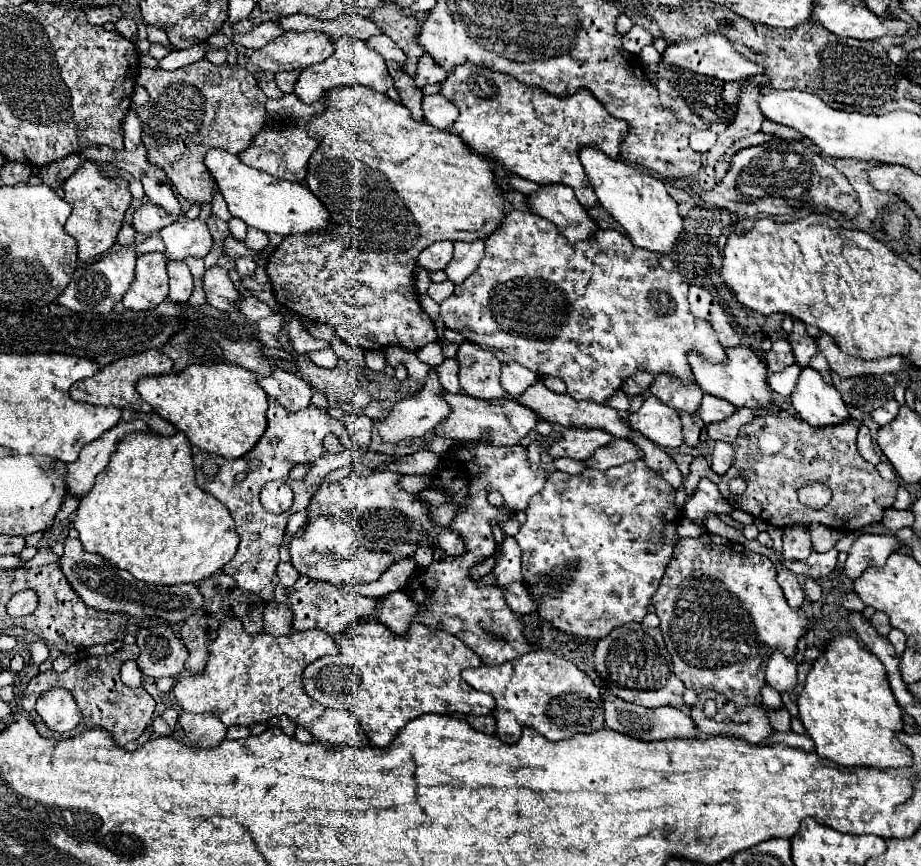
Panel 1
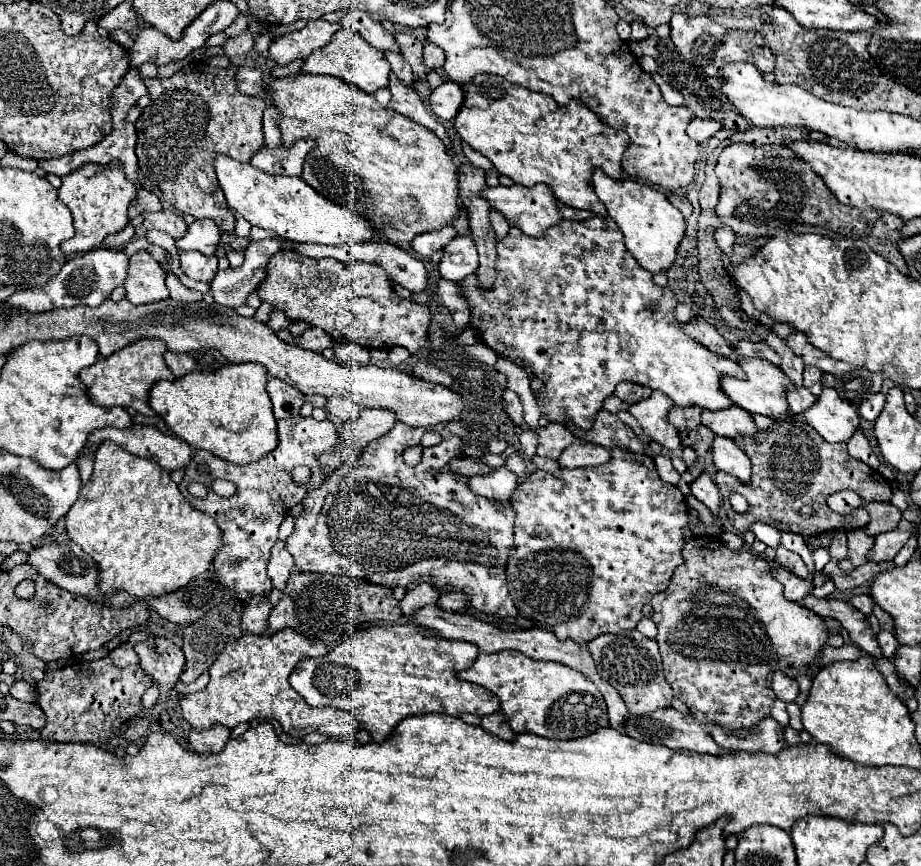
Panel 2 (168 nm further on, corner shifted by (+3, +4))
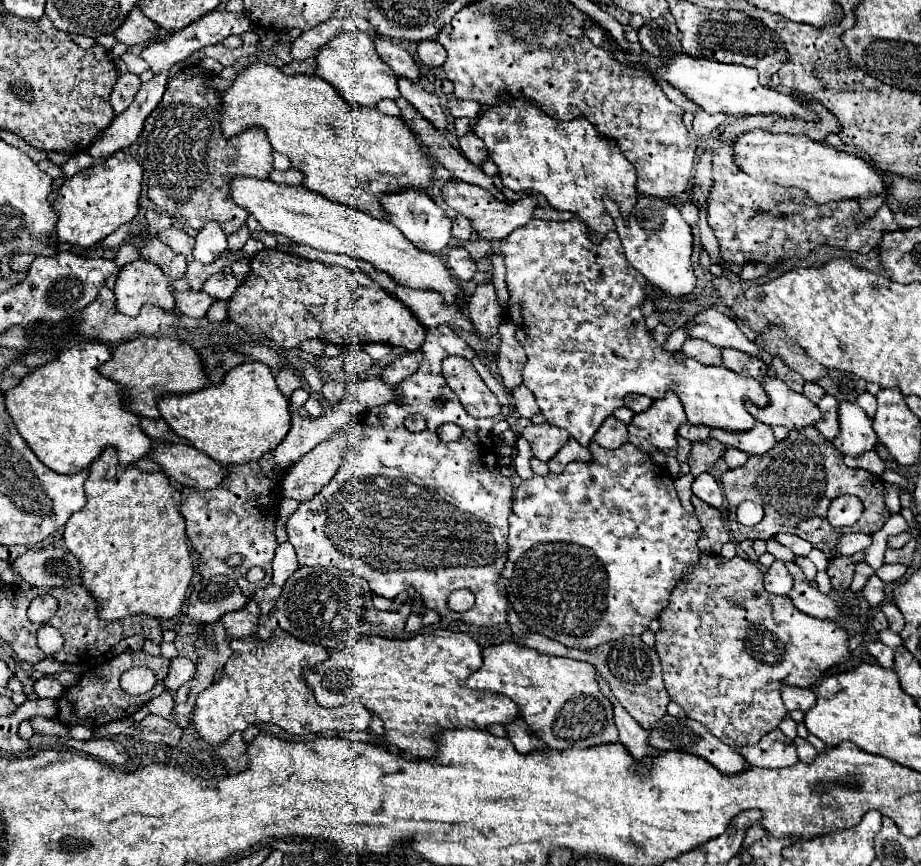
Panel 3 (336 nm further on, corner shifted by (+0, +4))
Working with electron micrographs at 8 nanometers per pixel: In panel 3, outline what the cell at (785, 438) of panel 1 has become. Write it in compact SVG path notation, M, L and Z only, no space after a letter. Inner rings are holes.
M806 426L798 430L794 428L788 432L786 440L776 442L774 448L770 448L770 452L760 454L760 456L748 456L748 462L742 468L734 468L722 474L722 488L728 502L730 530L736 542L742 542L746 538L768 540L770 536L778 532L788 532L812 542L812 546L822 550L828 558L834 558L832 550L840 534L844 532L874 534L876 530L884 526L884 522L890 516L884 506L884 480L870 474L868 470L848 468L842 462L842 454L832 448L830 440L824 440L824 436L818 432L816 426ZM842 494L858 496L864 504L864 512L856 524L848 528L834 528L826 520L826 510L828 510L830 500ZM742 500L752 500L764 508L764 518L760 524L748 528L736 520L736 506ZM812 516L822 516L824 524L810 534L798 532L796 522L812 518Z

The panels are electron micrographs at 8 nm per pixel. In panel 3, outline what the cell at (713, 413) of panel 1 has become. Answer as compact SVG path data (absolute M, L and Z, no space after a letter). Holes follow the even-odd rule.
M752 428L746 432L736 430L710 430L710 436L720 440L724 446L734 446L738 450L744 450L746 454L762 454L776 444L776 438L770 428Z

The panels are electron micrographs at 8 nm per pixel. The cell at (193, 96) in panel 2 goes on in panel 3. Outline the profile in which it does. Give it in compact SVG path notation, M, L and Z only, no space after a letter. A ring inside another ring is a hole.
M200 68L200 74L190 74L180 70L176 76L172 76L166 84L166 92L162 102L152 110L152 114L146 118L142 134L138 136L138 164L148 174L148 198L164 212L172 216L178 224L186 224L194 230L200 230L208 220L218 220L224 234L230 236L236 232L248 218L246 210L234 204L228 192L228 182L236 174L244 176L256 176L266 178L272 170L272 146L268 142L266 132L260 126L252 126L242 134L236 134L232 138L224 138L220 128L220 116L222 116L222 96L218 90L214 90L208 80L212 74L204 72Z

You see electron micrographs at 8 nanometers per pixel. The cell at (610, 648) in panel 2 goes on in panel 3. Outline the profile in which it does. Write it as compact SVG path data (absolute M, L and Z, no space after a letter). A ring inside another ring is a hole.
M530 634L530 636L522 636L522 640L514 640L520 646L526 648L534 648L538 652L544 654L552 654L552 656L566 656L566 658L574 658L574 660L582 660L582 662L590 662L602 676L604 680L610 684L612 694L618 698L618 702L626 708L626 712L644 728L650 730L664 714L666 714L666 706L670 702L670 696L664 688L664 680L662 680L662 670L660 670L660 660L658 654L652 646L644 644L640 636L622 636L610 644L600 644L592 650L576 650L576 648L566 648L554 640L546 640L546 636L540 634Z

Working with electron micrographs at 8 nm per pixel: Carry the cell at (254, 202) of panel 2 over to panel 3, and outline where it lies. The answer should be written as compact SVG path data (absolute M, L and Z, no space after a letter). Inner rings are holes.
M234 176L230 180L230 196L236 204L246 208L266 232L282 234L296 244L306 244L326 252L348 254L352 258L366 260L374 264L378 270L388 272L398 284L410 288L430 288L442 294L448 302L458 302L460 288L446 270L444 262L430 252L420 252L398 232L398 228L390 222L376 220L364 212L358 212L346 204L332 202L306 186L288 186L276 184L272 180L260 180L252 176Z

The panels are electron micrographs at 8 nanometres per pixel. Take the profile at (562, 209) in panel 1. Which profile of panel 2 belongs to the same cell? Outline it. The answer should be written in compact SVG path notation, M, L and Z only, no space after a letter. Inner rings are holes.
M537 184L533 188L527 186L497 186L497 188L485 188L483 190L483 198L487 200L491 210L497 210L499 214L503 214L503 218L507 220L509 226L515 226L519 230L523 230L527 236L543 236L543 230L547 230L549 226L555 226L557 222L561 222L561 214L557 208L557 200L553 196L553 192L545 186L545 184Z

